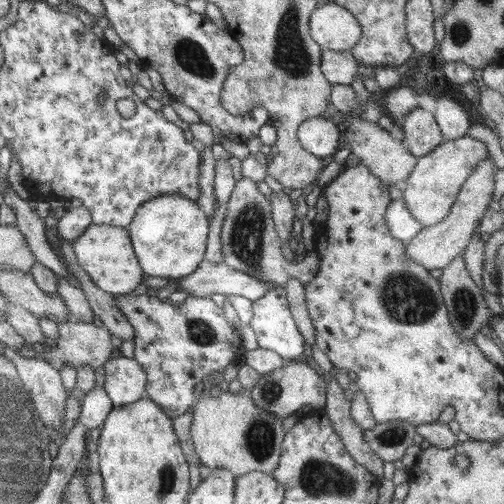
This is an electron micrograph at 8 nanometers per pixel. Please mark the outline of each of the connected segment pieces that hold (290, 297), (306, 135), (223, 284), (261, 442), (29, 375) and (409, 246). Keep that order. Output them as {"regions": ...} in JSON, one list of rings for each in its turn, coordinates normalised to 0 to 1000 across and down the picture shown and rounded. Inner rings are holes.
{"regions":[[[[577,552],[565,565],[565,579],[577,625],[583,629],[595,663],[615,687],[625,681],[625,651],[621,635],[613,629],[603,567],[587,552]]],[[[641,230],[607,236],[589,258],[597,290],[621,310],[645,312],[675,296],[677,262],[659,240]]],[[[405,514],[381,544],[347,558],[351,575],[381,587],[419,591],[425,583],[484,587],[506,597],[524,587],[544,567],[512,556],[506,546],[484,544],[456,532],[444,518],[421,524]]],[[[415,764],[381,810],[377,857],[399,921],[419,933],[450,929],[466,948],[508,933],[542,942],[565,863],[560,829],[512,810],[490,776],[460,782],[431,776]]],[[[16,685],[8,687],[6,700],[16,714],[24,716],[24,722],[30,722],[38,754],[60,784],[63,804],[77,821],[81,835],[93,849],[117,849],[127,837],[129,802],[137,784],[137,778],[123,764],[119,736],[111,734],[101,722],[95,722],[95,716],[83,714],[77,708],[44,708]]],[[[968,312],[954,317],[921,359],[893,421],[869,444],[837,450],[837,456],[813,478],[804,482],[804,502],[851,538],[863,532],[885,532],[903,512],[925,496],[940,458],[950,452],[962,417],[976,397],[980,381],[978,315]]]]}

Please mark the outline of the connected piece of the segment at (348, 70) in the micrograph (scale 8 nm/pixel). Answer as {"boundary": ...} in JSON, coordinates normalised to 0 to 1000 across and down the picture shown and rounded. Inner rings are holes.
{"boundary":[[[637,99],[637,139],[655,167],[698,169],[712,129],[694,101]]]}

